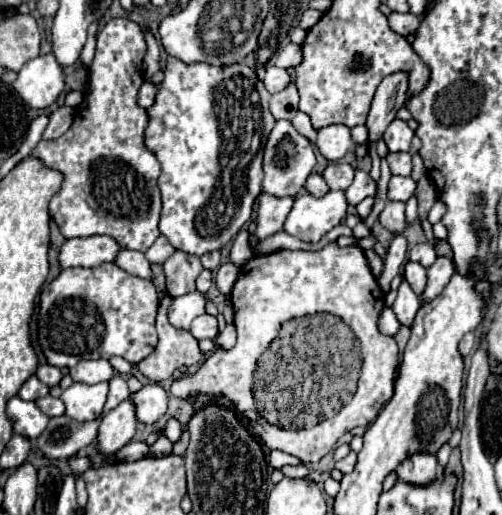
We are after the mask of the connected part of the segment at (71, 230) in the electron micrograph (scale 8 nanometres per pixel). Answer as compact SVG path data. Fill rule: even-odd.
M112 19L98 33L96 55L90 65L90 79L84 93L88 101L86 109L78 109L74 113L72 127L54 141L40 141L34 149L34 155L44 161L44 165L54 167L66 175L64 185L50 201L50 215L58 223L62 235L66 239L72 237L88 237L88 235L110 235L122 247L134 251L146 251L160 235L158 217L162 209L160 193L158 193L158 173L162 167L150 149L144 143L144 131L148 121L148 111L138 105L138 89L144 83L142 75L142 59L146 55L144 33L138 23L130 19Z

